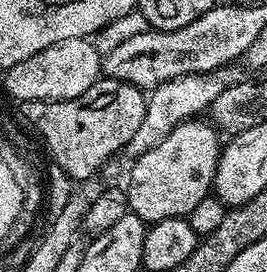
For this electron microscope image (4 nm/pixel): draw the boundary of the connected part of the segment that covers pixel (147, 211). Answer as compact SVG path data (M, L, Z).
M208 119L182 120L163 142L132 161L133 169L127 183L129 211L146 225L157 224L167 218L188 218L195 205L210 195L223 147L220 138L218 129Z

